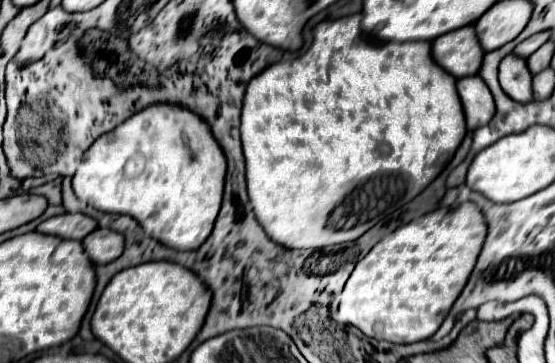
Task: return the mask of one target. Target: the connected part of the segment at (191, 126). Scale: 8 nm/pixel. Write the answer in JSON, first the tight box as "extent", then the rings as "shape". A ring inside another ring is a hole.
{"extent":[71,104,225,250],"shape":[[[153,104],[97,138],[71,186],[81,202],[99,212],[133,216],[163,246],[197,250],[219,214],[225,168],[225,156],[203,120],[181,106]]]}

